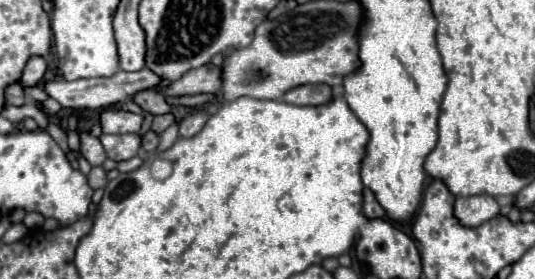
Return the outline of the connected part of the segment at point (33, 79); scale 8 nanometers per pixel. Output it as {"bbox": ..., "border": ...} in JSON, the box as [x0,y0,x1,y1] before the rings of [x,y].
{"bbox":[21,57,47,85],"border":[[[31,57],[31,61],[27,61],[27,65],[23,69],[21,83],[23,85],[37,85],[43,79],[45,69],[47,69],[45,57]]]}

